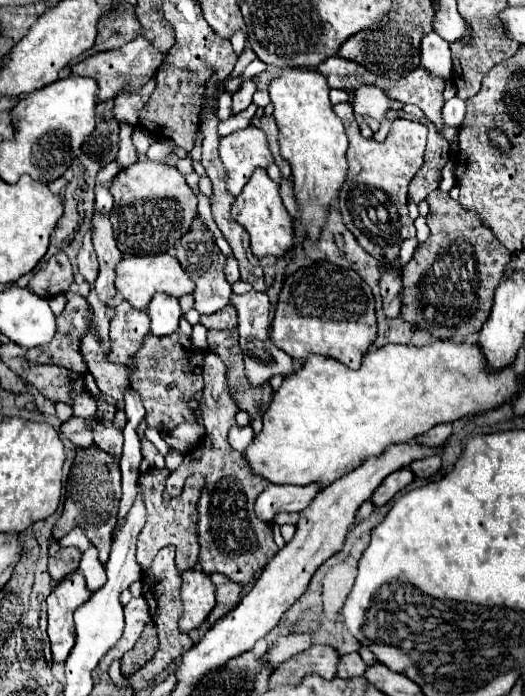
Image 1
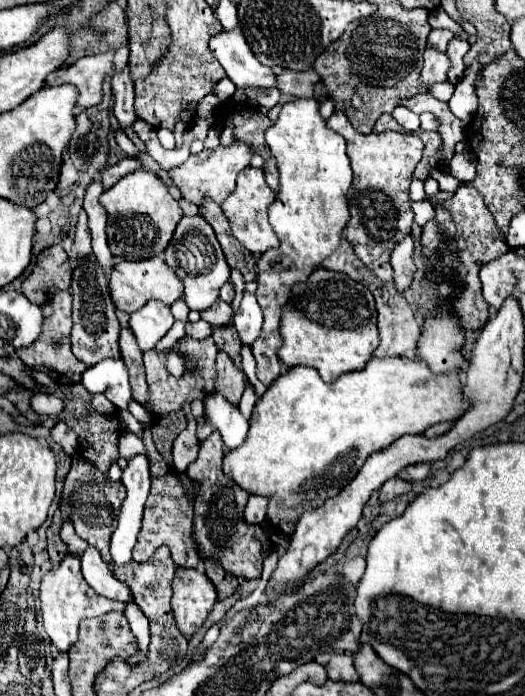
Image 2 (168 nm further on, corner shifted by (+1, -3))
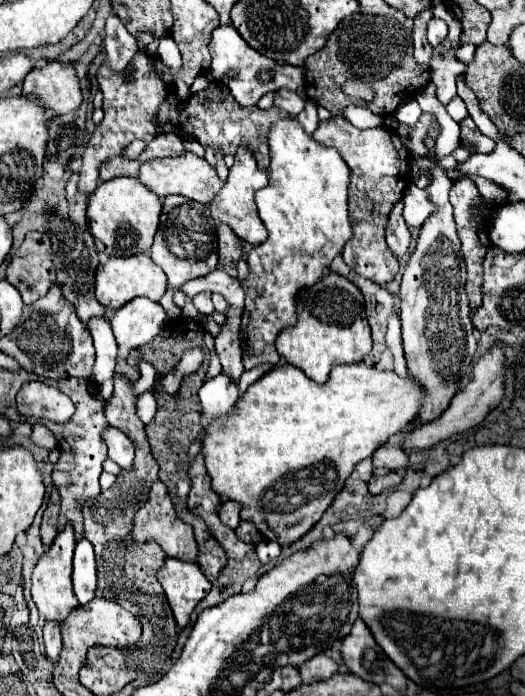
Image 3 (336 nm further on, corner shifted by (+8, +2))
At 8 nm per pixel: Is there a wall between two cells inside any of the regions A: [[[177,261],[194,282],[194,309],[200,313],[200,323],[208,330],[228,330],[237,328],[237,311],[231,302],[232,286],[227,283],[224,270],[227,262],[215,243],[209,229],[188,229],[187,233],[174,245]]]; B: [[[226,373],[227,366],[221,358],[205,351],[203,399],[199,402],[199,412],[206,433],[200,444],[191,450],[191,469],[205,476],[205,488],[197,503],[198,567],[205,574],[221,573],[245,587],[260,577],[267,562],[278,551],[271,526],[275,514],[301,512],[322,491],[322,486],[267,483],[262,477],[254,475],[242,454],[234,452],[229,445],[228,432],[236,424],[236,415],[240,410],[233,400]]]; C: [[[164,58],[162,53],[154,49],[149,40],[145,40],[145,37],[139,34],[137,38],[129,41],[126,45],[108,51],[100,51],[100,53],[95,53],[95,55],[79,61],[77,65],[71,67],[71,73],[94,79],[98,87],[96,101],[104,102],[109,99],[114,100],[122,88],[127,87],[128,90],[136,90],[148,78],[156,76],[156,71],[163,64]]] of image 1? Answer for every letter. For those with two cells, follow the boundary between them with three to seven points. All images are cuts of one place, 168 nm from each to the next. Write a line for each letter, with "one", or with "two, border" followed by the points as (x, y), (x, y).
A: two, border (229, 303), (215, 312), (200, 315)
B: two, border (267, 483), (254, 500), (253, 509), (262, 520), (270, 524)
C: one

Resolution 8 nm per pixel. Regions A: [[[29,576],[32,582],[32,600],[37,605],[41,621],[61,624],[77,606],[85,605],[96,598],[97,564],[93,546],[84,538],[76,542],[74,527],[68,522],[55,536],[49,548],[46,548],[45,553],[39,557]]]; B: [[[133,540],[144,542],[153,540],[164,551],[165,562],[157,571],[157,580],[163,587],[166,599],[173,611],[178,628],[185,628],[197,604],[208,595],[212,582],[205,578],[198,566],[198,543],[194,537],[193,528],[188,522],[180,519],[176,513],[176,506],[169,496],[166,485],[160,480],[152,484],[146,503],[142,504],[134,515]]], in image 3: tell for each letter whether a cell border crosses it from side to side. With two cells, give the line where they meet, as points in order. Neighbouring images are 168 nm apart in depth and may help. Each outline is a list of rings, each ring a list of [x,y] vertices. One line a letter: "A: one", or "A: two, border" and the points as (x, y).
A: two, border (76, 542), (71, 560), (71, 586), (72, 593), (79, 604)
B: two, border (166, 557), (173, 556), (195, 562)

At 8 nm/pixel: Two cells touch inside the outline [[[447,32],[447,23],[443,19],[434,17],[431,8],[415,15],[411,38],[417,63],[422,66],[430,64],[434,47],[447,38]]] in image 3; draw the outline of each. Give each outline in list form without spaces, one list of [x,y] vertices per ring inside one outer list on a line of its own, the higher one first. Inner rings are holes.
[[[429,8],[417,13],[413,19],[411,38],[413,38],[414,57],[417,63],[422,64],[422,66],[429,65],[430,60],[432,59],[434,48],[431,47],[427,39],[426,28],[427,24],[429,24],[429,20],[433,17],[431,8]]]
[[[436,17],[429,20],[426,28],[426,36],[431,47],[437,47],[444,39],[447,38],[448,25],[443,19]]]

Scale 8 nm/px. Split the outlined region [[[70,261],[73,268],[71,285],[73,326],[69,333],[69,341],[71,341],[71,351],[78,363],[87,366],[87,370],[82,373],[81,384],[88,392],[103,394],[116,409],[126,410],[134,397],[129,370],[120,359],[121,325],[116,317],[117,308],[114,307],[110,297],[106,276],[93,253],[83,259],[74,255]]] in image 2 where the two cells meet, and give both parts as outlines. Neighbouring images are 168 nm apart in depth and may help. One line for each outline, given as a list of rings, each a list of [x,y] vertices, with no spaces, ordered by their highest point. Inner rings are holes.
[[[93,253],[83,259],[75,255],[70,258],[73,268],[71,294],[73,297],[72,319],[73,326],[69,333],[71,351],[78,363],[90,368],[101,360],[117,359],[121,357],[119,350],[119,335],[121,325],[116,317],[117,308],[110,297],[106,276]]]
[[[122,359],[101,360],[82,373],[81,384],[88,392],[103,394],[119,410],[128,409],[133,400],[129,370]]]

